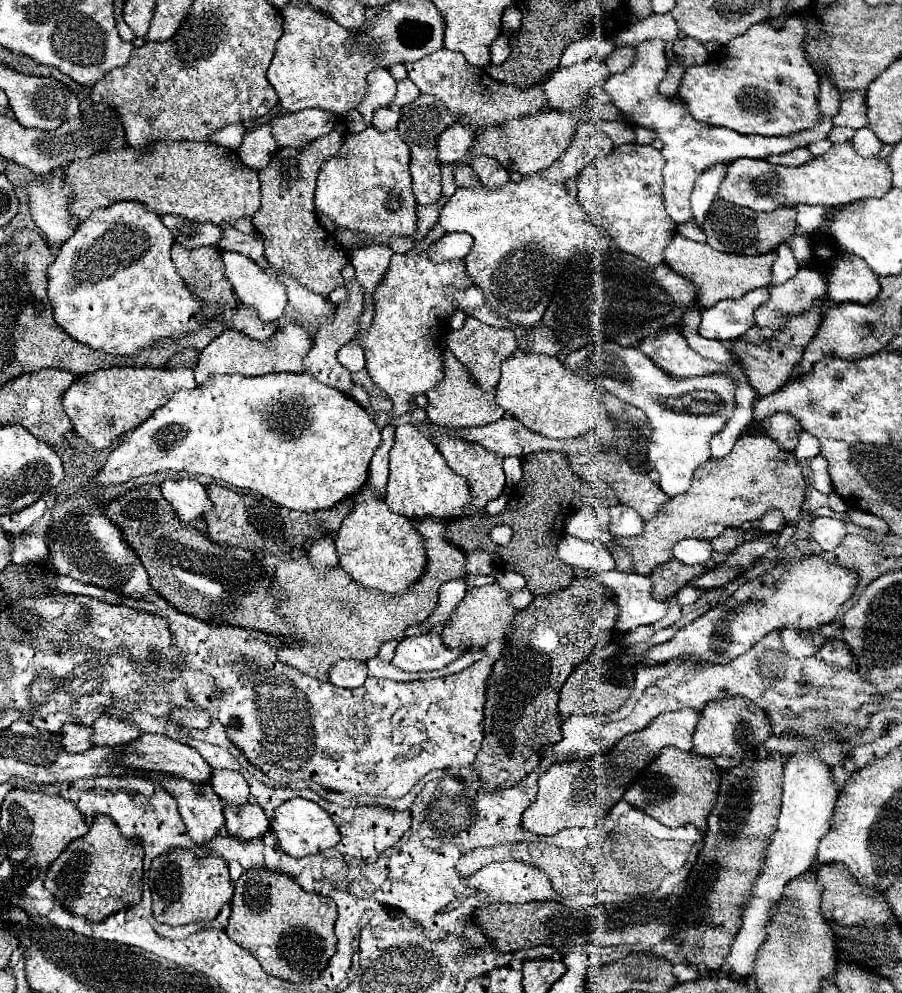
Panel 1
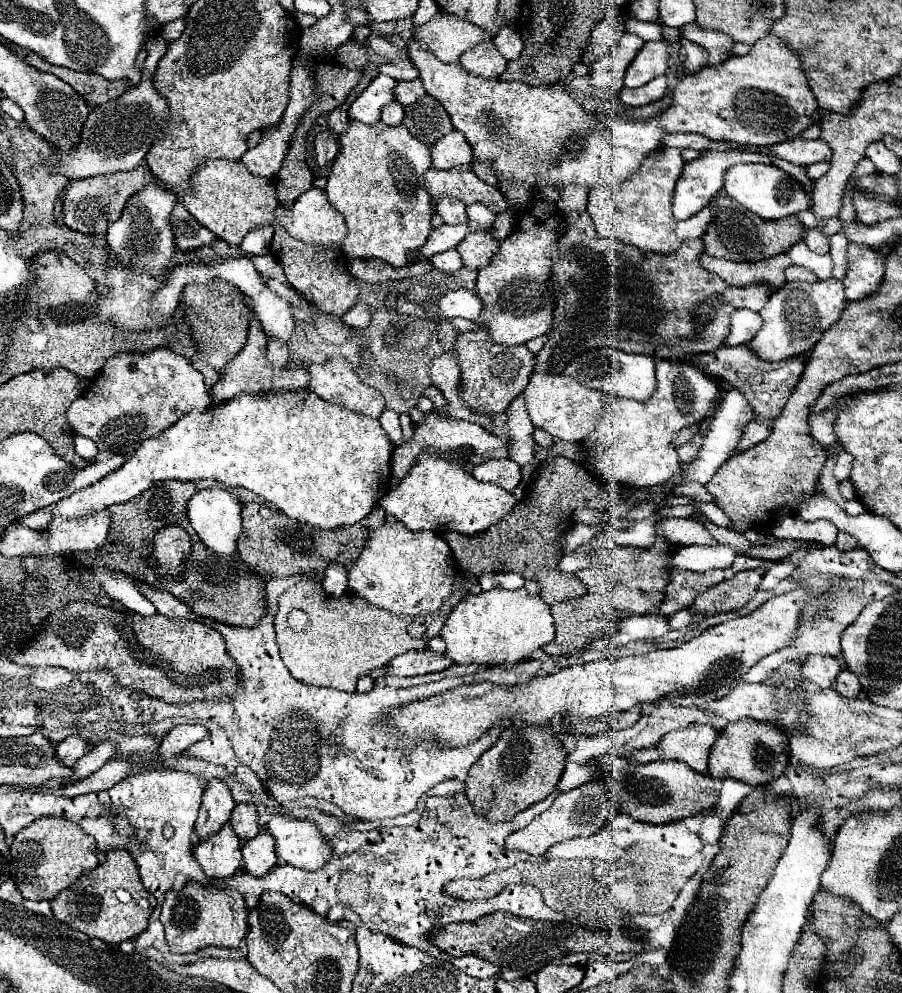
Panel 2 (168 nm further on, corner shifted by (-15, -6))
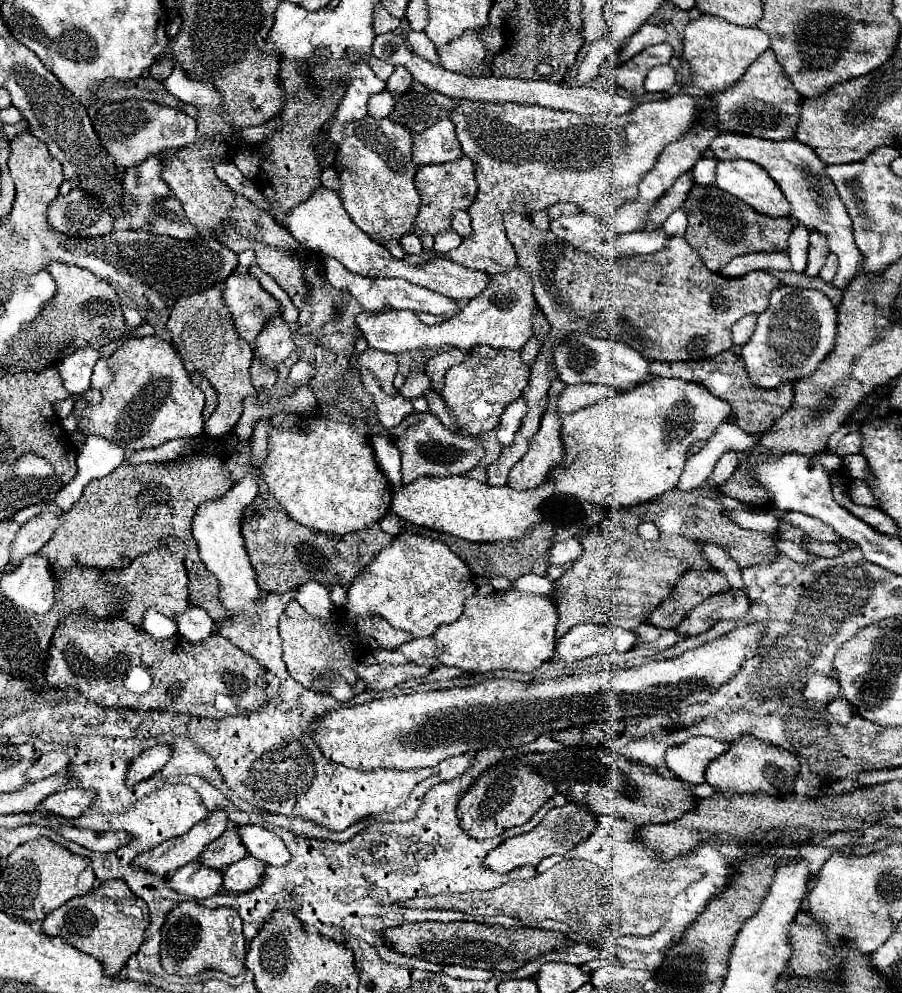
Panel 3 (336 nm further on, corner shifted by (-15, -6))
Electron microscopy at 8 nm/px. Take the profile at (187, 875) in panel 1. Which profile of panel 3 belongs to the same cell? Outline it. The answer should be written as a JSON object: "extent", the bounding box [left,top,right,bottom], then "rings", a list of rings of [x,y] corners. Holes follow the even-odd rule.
{"extent":[160,901,246,975],"rings":[[[182,901],[174,907],[162,925],[160,959],[166,973],[196,975],[204,969],[220,969],[238,975],[244,969],[246,939],[242,935],[242,919],[232,907],[208,909],[196,901]]]}

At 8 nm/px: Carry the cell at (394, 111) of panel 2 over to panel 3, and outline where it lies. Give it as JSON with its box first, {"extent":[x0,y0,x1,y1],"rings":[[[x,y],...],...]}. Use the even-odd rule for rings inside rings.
{"extent":[368,91,394,119],"rings":[[[382,91],[368,101],[368,115],[372,115],[374,119],[384,119],[392,113],[392,107],[394,107],[394,97],[388,91]]]}

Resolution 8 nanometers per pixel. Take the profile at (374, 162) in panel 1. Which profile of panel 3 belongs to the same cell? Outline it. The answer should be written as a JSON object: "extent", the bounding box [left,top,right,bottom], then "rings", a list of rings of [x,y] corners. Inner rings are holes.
{"extent":[334,117,420,241],"rings":[[[364,117],[362,121],[352,121],[344,125],[344,141],[338,145],[334,171],[340,181],[338,195],[344,209],[364,233],[374,241],[400,241],[404,235],[414,233],[414,219],[420,207],[420,195],[416,191],[414,175],[416,165],[412,163],[412,133],[406,127],[390,119]]]}

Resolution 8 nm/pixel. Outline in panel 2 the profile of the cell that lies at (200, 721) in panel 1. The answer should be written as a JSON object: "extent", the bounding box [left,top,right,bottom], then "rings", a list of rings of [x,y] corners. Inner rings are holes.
{"extent":[158,725,208,761],"rings":[[[178,725],[172,731],[168,731],[158,747],[160,753],[160,761],[170,759],[182,751],[186,751],[186,747],[190,747],[192,743],[204,739],[208,735],[204,725]]]}

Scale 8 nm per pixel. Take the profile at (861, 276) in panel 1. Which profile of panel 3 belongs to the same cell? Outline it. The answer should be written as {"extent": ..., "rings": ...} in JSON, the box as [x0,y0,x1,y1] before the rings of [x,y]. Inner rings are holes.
{"extent":[710,133,862,289],"rings":[[[720,133],[716,139],[712,139],[710,149],[716,159],[748,159],[758,165],[762,165],[768,175],[778,183],[778,187],[784,191],[786,199],[790,201],[790,213],[796,217],[804,227],[816,229],[822,235],[828,237],[830,251],[838,255],[838,273],[834,277],[834,287],[846,289],[848,283],[860,273],[860,263],[862,255],[860,249],[856,247],[854,235],[852,235],[852,221],[850,215],[840,201],[834,183],[824,175],[824,163],[812,153],[810,147],[796,139],[784,139],[784,141],[766,141],[750,135],[740,135],[740,133]]]}

